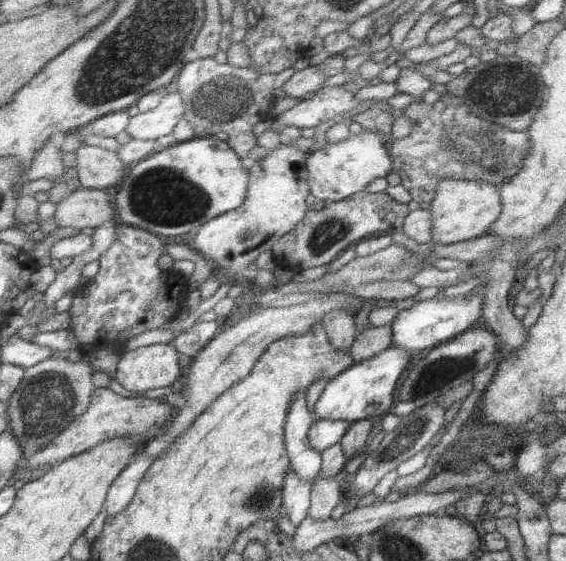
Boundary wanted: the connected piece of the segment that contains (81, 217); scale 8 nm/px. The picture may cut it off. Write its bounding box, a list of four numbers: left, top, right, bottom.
[54,186,117,229]

